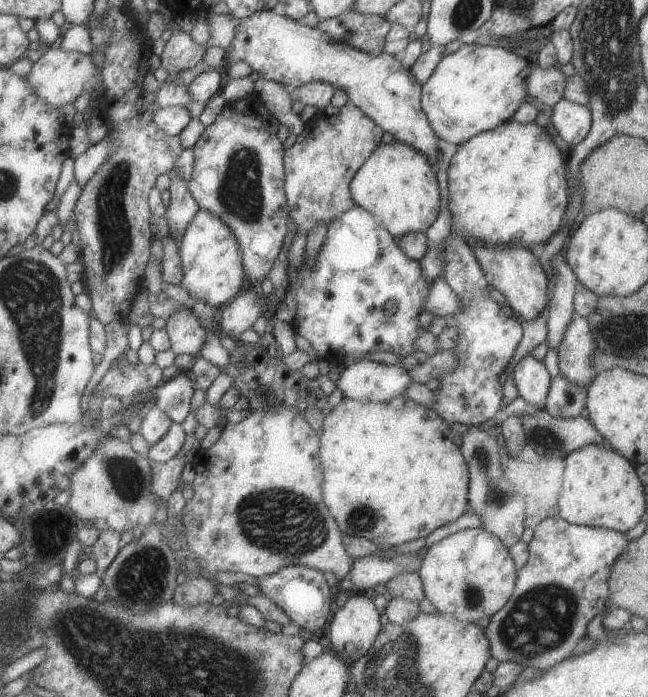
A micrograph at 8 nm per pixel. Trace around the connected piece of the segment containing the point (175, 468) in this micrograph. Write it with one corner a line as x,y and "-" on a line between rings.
179,453
174,458
163,463
151,463
151,487
150,490
154,497
164,503
167,502
169,495
181,481
181,473
188,459

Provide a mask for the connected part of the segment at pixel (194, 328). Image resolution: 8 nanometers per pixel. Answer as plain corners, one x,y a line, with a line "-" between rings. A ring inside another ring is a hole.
177,308
165,321
164,330
168,335
170,350
175,355
198,357
198,351
206,340
206,332
195,316
187,308
183,311

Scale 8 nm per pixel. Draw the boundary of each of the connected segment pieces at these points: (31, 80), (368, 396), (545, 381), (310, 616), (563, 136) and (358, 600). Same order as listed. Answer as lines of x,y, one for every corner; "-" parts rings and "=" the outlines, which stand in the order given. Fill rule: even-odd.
59,47
57,50
49,49
45,52
37,62
33,63
31,70
27,72
24,78
35,97
57,108
73,103
81,92
89,92
92,98
100,99
104,87
100,80
100,69
97,70
89,55
66,52
=
359,359
344,368
335,384
347,399
377,403
404,397
410,382
411,378
401,366
=
531,354
523,356
514,366
513,379
515,387
525,403
534,404
543,408
552,380
543,365
543,362
535,360
=
298,565
284,567
274,574
259,578
255,588
259,588
291,621
296,622
305,636
321,628
329,619
329,608
335,592
325,583
321,571
=
560,99
553,107
550,121
559,138
569,148
577,145
589,133
592,119
587,105
=
355,591
347,597
347,602
329,622
329,642
332,650
339,654
345,654
345,646
353,644
355,649
346,653
347,663
351,663
358,660
373,643
381,629
381,616
373,605
371,593

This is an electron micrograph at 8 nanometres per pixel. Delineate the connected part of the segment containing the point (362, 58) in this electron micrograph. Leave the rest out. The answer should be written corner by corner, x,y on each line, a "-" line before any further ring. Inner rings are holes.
273,6
254,11
241,19
234,28
233,40
224,51
224,68
244,62
260,78
288,89
318,81
328,83
334,90
343,90
349,102
357,106
362,115
379,126
381,131
417,150
433,168
437,168
435,164
440,158
441,140
433,133
421,109
421,84
417,83
409,69
401,66
399,57
384,52
370,56
347,44
332,42
327,39
326,33
282,16

